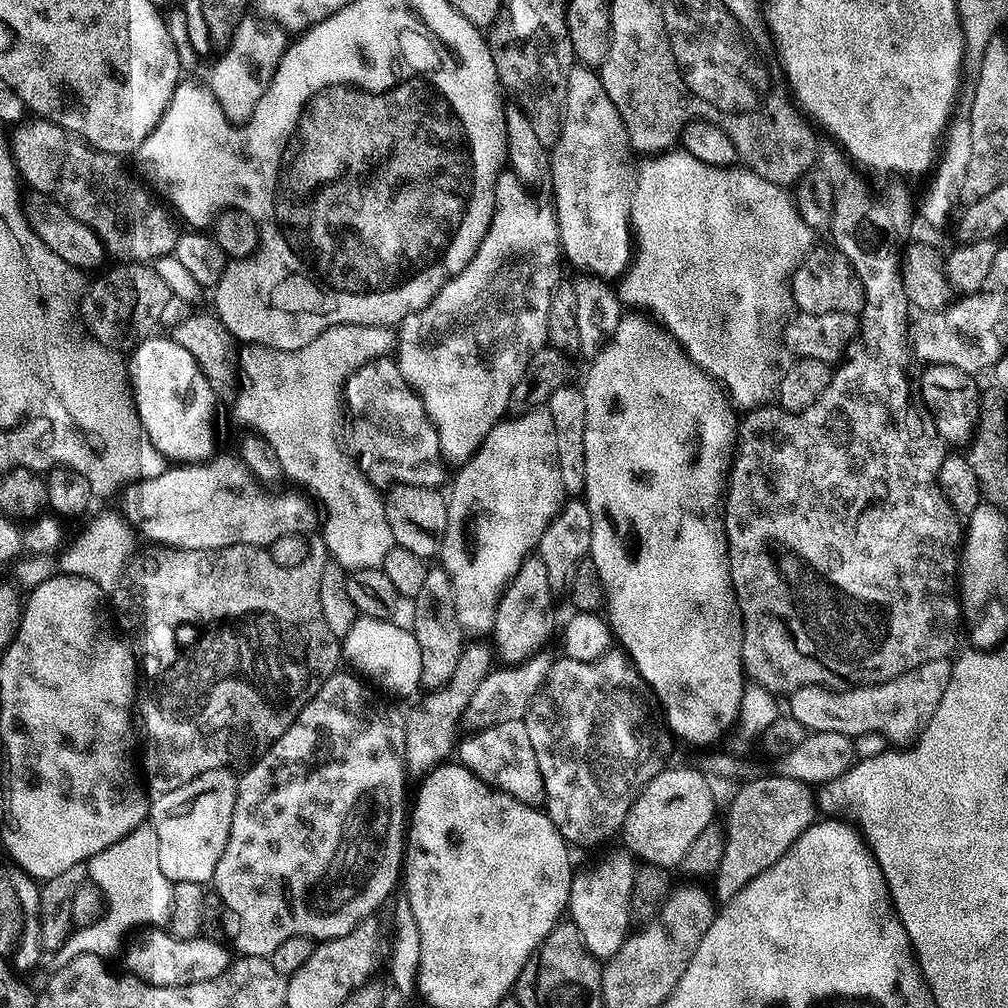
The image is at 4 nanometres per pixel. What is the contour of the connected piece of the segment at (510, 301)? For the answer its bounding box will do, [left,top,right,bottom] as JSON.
[394,170,562,466]

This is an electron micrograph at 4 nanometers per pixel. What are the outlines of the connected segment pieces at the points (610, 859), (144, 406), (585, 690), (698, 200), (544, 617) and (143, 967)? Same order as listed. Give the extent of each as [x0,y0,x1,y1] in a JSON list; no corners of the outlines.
[[567,846,638,958],[130,334,217,465],[523,651,673,848],[618,150,814,410],[490,555,556,666],[123,930,230,986]]

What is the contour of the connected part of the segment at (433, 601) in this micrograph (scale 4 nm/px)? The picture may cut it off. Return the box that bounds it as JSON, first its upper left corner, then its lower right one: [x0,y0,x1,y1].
[410,566,466,689]

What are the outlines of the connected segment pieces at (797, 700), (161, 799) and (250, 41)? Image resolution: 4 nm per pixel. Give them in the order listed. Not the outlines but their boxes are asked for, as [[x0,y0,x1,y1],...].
[[786,659,952,746],[150,768,237,885],[206,14,289,126]]

